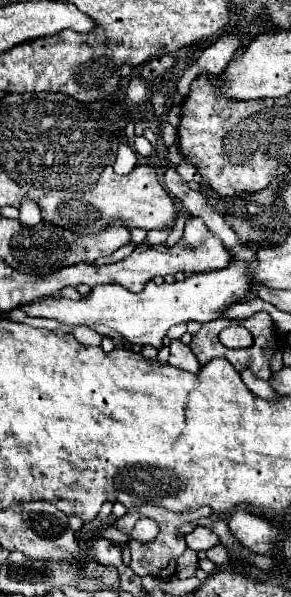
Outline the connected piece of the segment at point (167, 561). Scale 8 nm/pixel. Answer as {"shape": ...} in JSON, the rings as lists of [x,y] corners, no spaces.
{"shape":[[[141,505],[139,509],[129,509],[123,517],[119,517],[117,521],[115,521],[115,527],[119,529],[119,531],[123,531],[123,533],[131,533],[131,529],[133,529],[133,525],[135,525],[135,521],[137,519],[141,519],[141,517],[149,517],[149,519],[153,519],[155,523],[157,523],[157,527],[159,527],[159,533],[157,533],[157,537],[153,539],[153,541],[149,541],[149,543],[139,543],[139,541],[135,541],[135,539],[131,539],[129,541],[129,551],[131,551],[131,563],[129,563],[129,567],[137,573],[137,575],[153,575],[153,577],[159,577],[159,579],[171,579],[173,575],[175,575],[175,567],[177,567],[177,557],[185,551],[185,539],[183,537],[177,537],[177,527],[181,525],[181,523],[189,523],[189,521],[197,521],[197,519],[201,519],[201,517],[209,517],[213,511],[209,509],[209,507],[199,507],[199,509],[195,509],[195,511],[185,511],[185,513],[173,513],[173,511],[167,511],[167,509],[163,509],[163,507],[155,507],[155,505]]]}

